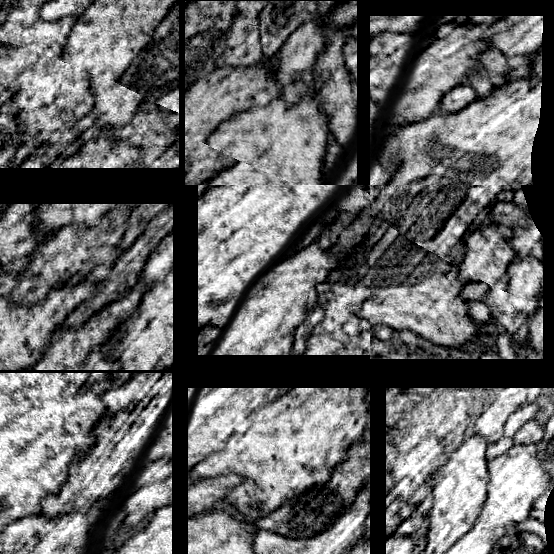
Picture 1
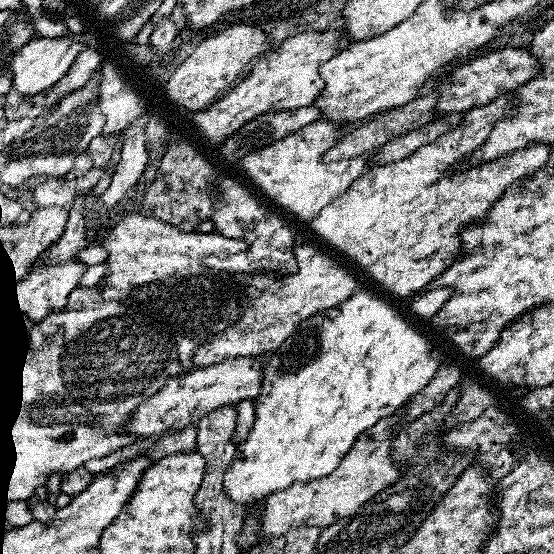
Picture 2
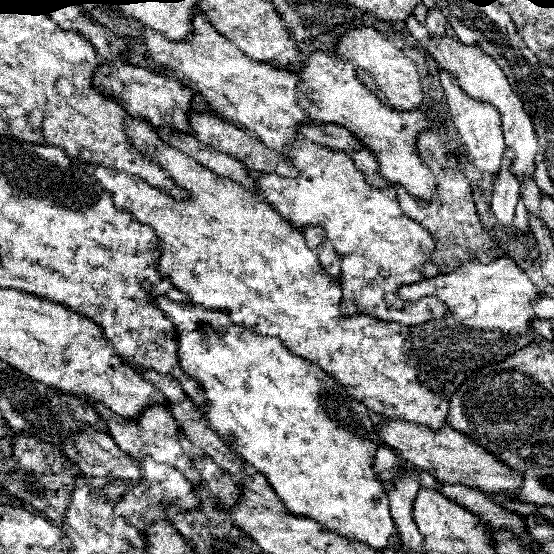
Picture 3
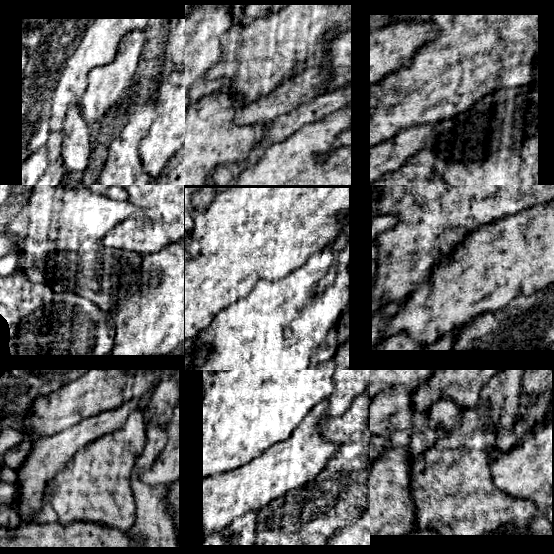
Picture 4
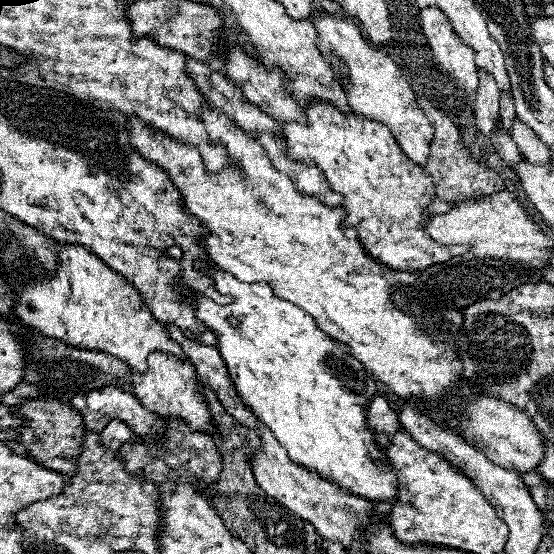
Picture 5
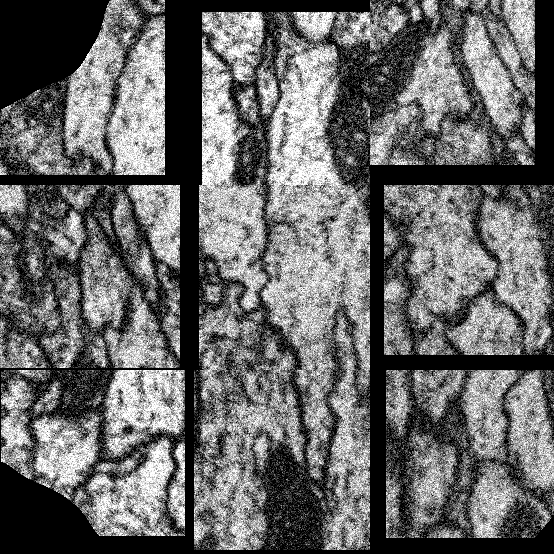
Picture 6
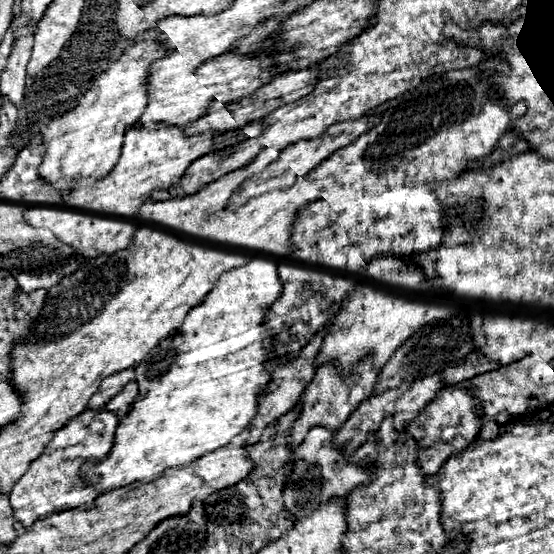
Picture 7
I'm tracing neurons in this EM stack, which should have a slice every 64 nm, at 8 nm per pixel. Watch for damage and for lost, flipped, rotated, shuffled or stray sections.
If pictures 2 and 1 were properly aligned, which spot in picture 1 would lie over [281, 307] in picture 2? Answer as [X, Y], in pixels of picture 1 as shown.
[329, 252]

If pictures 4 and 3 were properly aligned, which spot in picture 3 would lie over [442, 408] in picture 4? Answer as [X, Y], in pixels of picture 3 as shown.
[122, 490]

